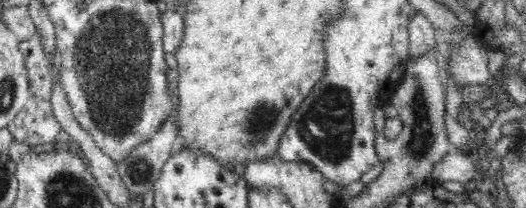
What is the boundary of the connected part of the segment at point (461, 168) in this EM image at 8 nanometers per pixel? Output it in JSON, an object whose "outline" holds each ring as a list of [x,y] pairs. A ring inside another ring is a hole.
{"outline":[[[451,150],[443,159],[437,161],[431,173],[435,181],[459,181],[467,183],[477,175],[477,167],[469,159],[468,153]]]}

